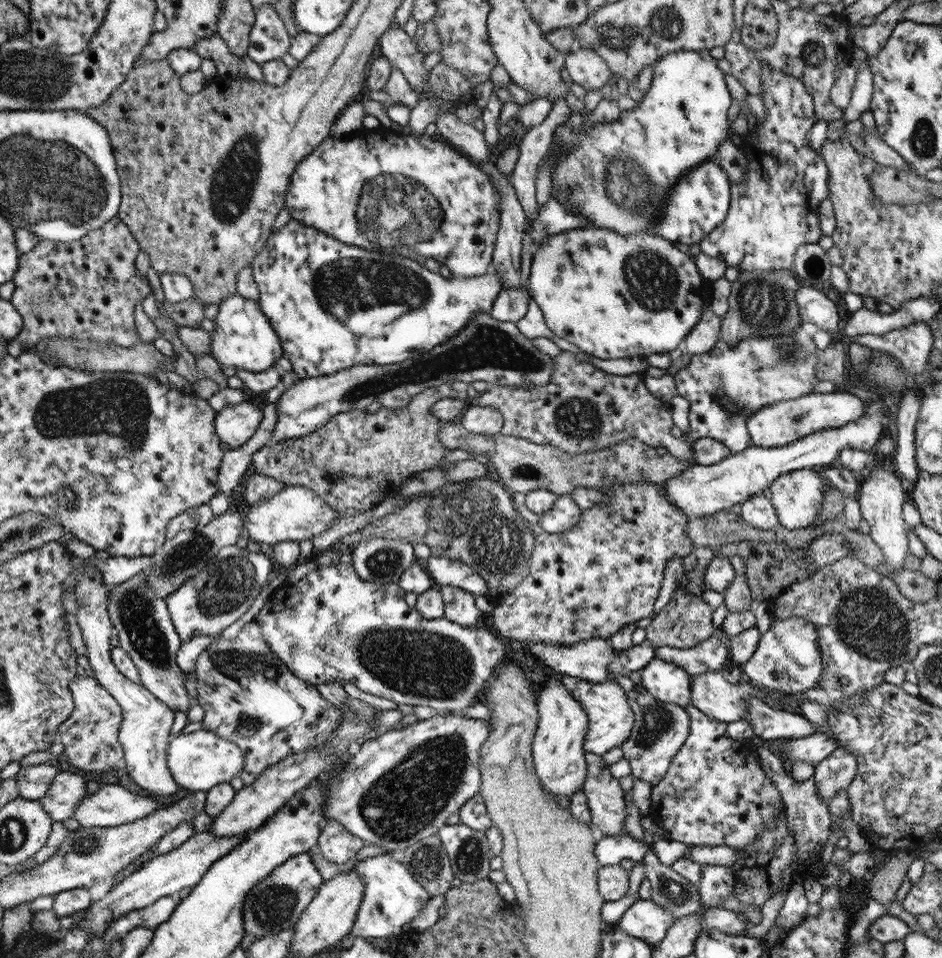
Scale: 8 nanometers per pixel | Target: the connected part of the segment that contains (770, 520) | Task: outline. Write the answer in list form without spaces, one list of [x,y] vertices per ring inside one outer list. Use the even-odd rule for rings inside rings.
[[[763,493],[752,495],[740,505],[740,517],[758,528],[763,536],[769,535],[774,526],[779,523],[776,509]]]

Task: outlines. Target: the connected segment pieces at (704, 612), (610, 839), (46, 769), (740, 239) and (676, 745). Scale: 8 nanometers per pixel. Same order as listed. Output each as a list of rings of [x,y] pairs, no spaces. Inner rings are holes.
[[[679,585],[667,605],[652,616],[652,622],[646,630],[646,639],[657,647],[687,649],[708,640],[716,632],[712,623],[713,610],[700,596],[688,595],[684,587]]]
[[[630,835],[599,836],[596,843],[596,858],[599,866],[619,864],[624,858],[642,860],[647,853],[645,841]]]
[[[49,762],[30,766],[19,770],[16,778],[18,784],[18,797],[26,800],[38,801],[48,792],[48,787],[56,778],[59,771]]]
[[[767,64],[760,65],[760,91],[762,91],[762,102],[766,107],[766,117],[763,120],[757,122],[760,126],[760,131],[754,131],[745,135],[746,146],[743,147],[743,154],[750,163],[750,171],[744,175],[744,179],[738,183],[732,183],[730,185],[731,202],[728,209],[726,218],[708,235],[699,242],[701,252],[714,258],[722,259],[726,262],[726,266],[734,267],[740,272],[753,271],[753,270],[791,270],[794,264],[794,255],[796,249],[801,244],[816,244],[822,238],[822,231],[820,230],[820,218],[818,217],[818,211],[823,200],[830,199],[830,189],[828,189],[828,167],[822,158],[821,153],[818,153],[816,149],[812,149],[808,145],[808,132],[812,130],[812,126],[817,121],[816,113],[814,113],[814,97],[806,91],[806,87],[802,84],[802,81],[786,75],[786,73],[780,70],[773,70],[771,66]]]
[[[638,684],[627,692],[627,696],[635,721],[632,733],[622,743],[623,757],[630,763],[634,777],[657,785],[664,778],[672,759],[688,738],[690,716],[682,706],[654,699],[650,692],[646,692]]]

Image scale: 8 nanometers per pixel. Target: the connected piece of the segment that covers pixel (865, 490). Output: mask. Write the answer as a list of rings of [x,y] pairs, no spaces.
[[[881,463],[880,467],[875,467],[870,477],[859,488],[856,496],[861,516],[870,525],[869,536],[872,541],[880,548],[882,555],[886,558],[886,564],[892,566],[894,572],[904,569],[904,560],[909,553],[909,539],[907,534],[907,524],[902,517],[902,506],[908,500],[907,492],[901,486],[902,480],[898,478],[896,472],[890,464]]]

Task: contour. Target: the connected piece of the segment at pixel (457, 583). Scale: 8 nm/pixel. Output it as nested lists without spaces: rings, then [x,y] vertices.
[[[430,556],[427,558],[427,564],[430,577],[441,586],[460,587],[474,596],[485,596],[489,590],[486,579],[462,561]]]

